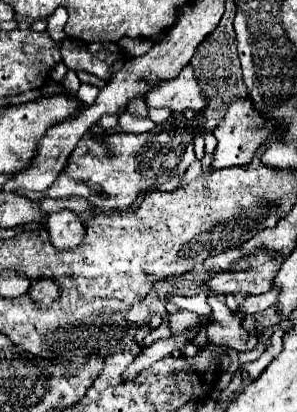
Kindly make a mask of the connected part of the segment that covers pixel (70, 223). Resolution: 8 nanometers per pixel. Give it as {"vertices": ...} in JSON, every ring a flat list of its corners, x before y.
{"vertices":[[68,209,52,213,48,217,46,229,48,229,52,245,56,249,74,247,76,243,80,243,80,235,84,233,84,225,82,225,80,217,74,211,68,211]]}

